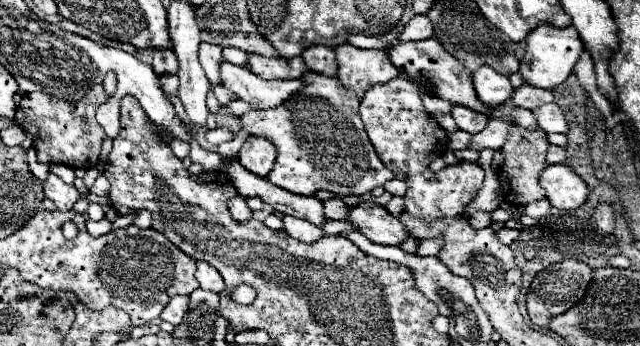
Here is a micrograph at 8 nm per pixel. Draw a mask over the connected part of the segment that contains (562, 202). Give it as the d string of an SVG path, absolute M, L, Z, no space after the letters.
M562 163L548 165L540 175L540 185L550 205L564 211L580 207L590 193L588 185Z

